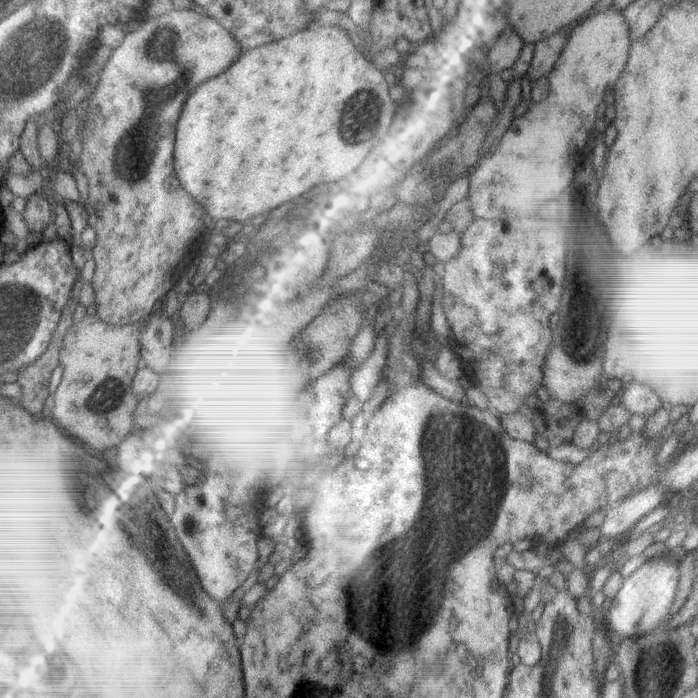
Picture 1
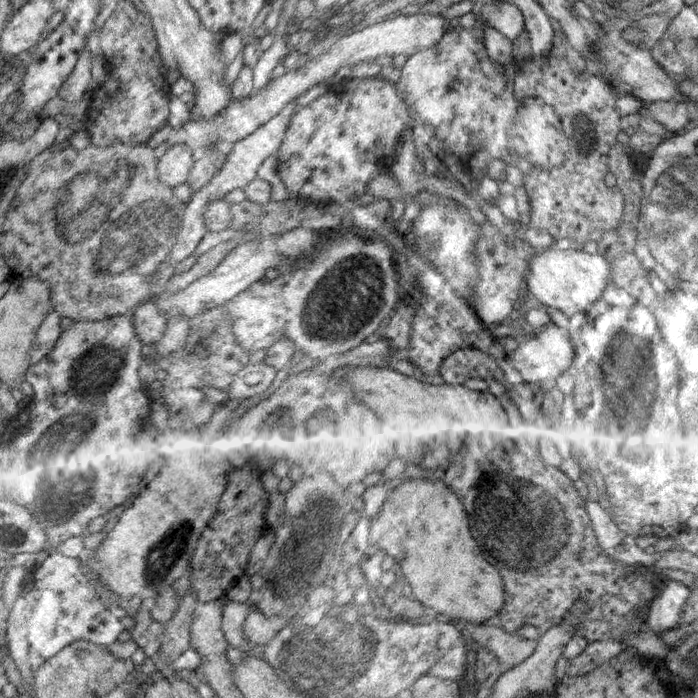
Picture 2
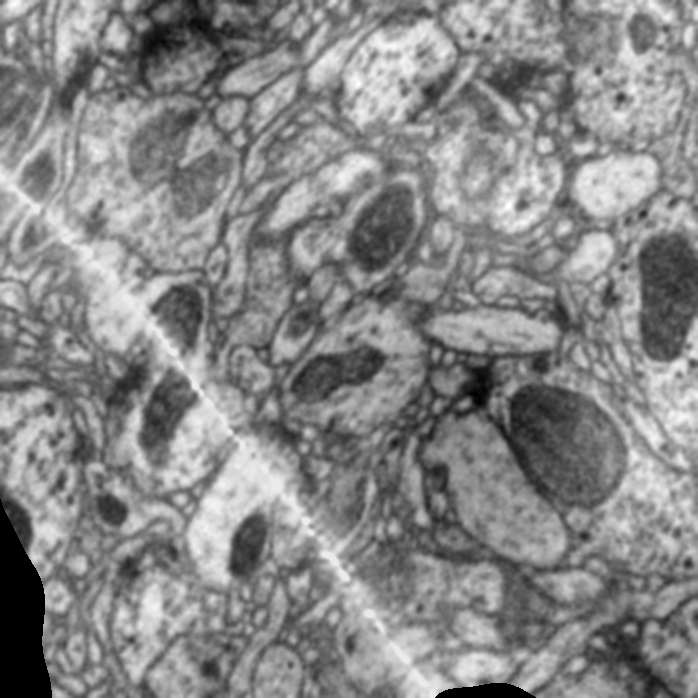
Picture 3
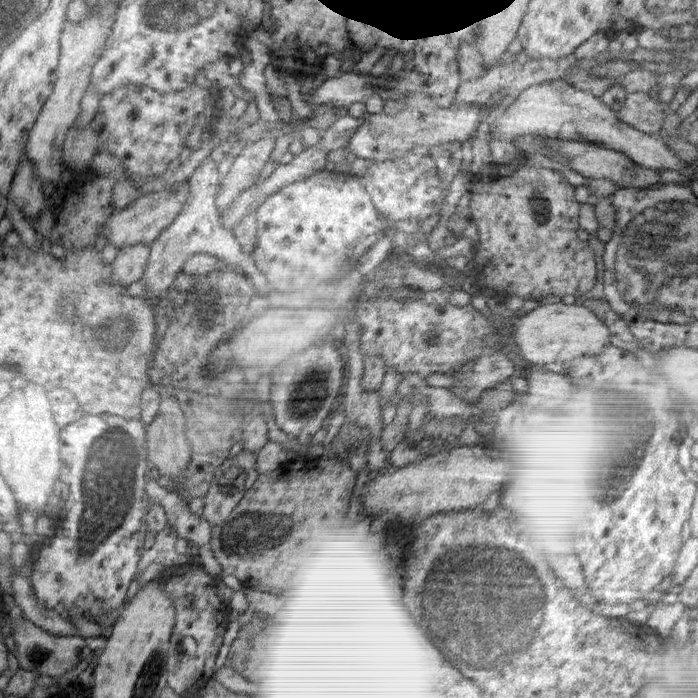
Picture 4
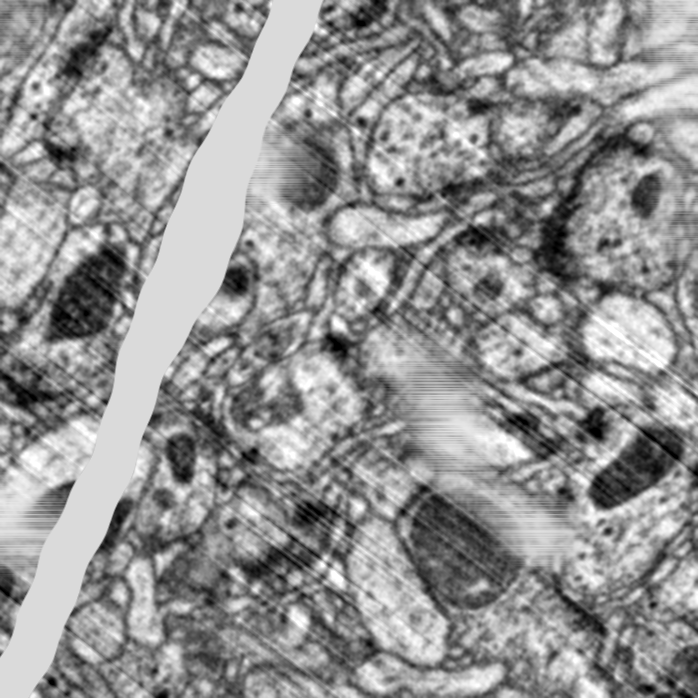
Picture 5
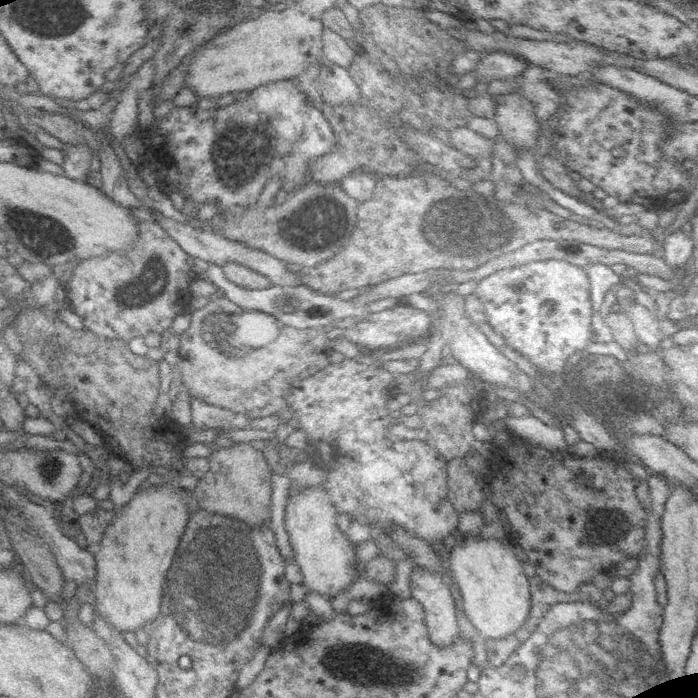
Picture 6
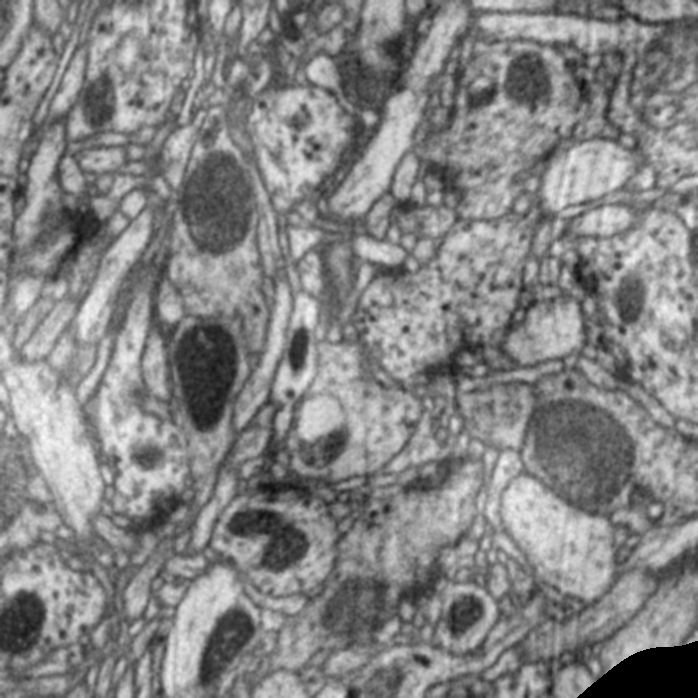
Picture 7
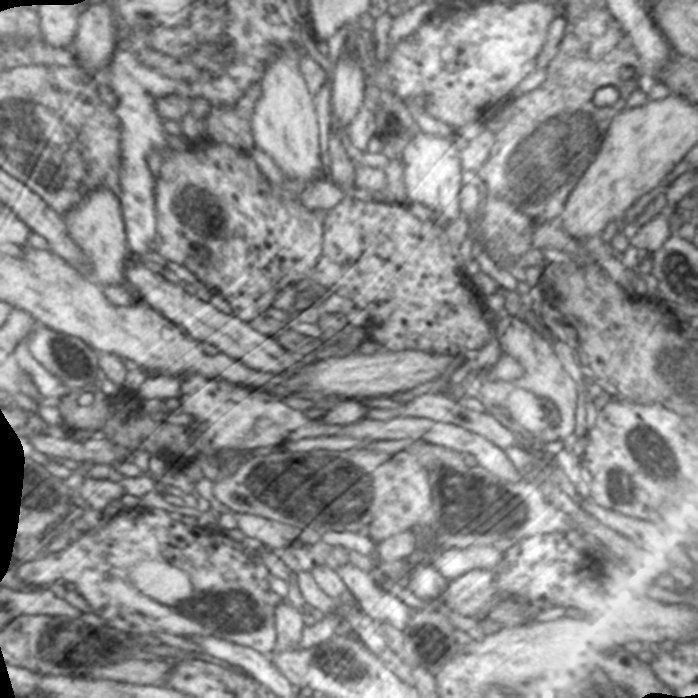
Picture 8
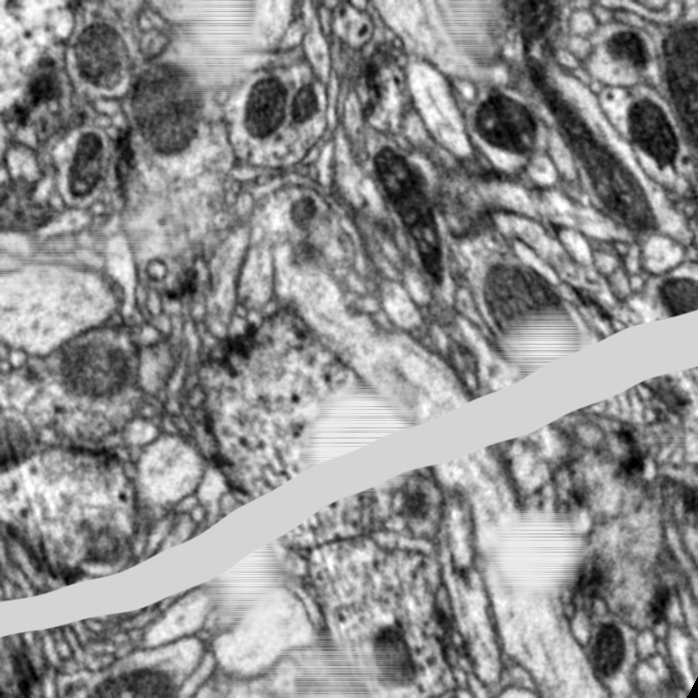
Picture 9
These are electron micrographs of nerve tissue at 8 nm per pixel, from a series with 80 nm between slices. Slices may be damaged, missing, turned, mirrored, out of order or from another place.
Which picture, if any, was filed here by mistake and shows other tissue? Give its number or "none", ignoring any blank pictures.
1

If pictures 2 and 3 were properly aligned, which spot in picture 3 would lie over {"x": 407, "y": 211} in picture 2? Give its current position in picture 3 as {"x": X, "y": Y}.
{"x": 445, "y": 133}

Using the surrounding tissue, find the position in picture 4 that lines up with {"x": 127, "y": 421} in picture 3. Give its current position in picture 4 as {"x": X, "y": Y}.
{"x": 47, "y": 566}

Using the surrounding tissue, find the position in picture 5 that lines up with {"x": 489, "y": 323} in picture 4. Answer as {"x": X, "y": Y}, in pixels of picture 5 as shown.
{"x": 549, "y": 294}

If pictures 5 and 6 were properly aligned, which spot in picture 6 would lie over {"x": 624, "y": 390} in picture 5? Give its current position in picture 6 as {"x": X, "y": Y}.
{"x": 439, "y": 602}

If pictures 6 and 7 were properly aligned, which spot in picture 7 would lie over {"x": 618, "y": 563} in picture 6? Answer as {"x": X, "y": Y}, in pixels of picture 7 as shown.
{"x": 567, "y": 58}

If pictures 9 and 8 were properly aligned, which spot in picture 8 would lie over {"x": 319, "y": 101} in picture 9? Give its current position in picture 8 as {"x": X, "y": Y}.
{"x": 616, "y": 506}

